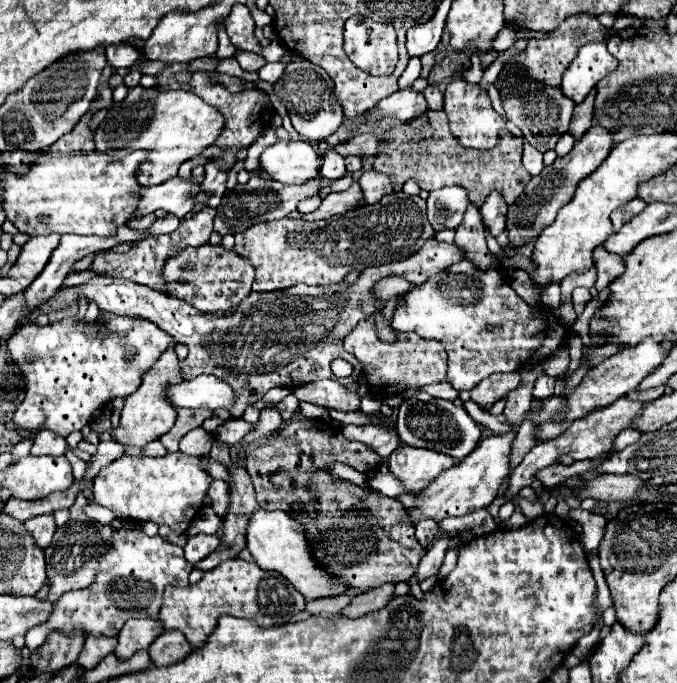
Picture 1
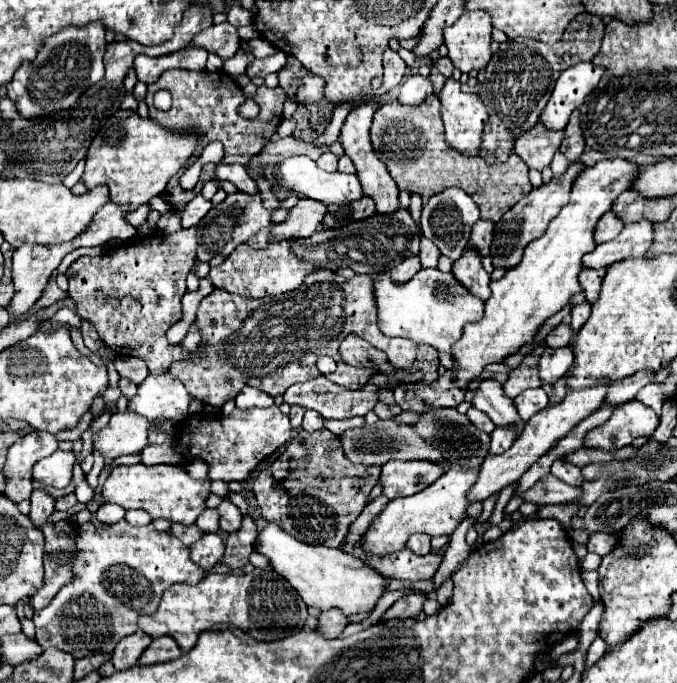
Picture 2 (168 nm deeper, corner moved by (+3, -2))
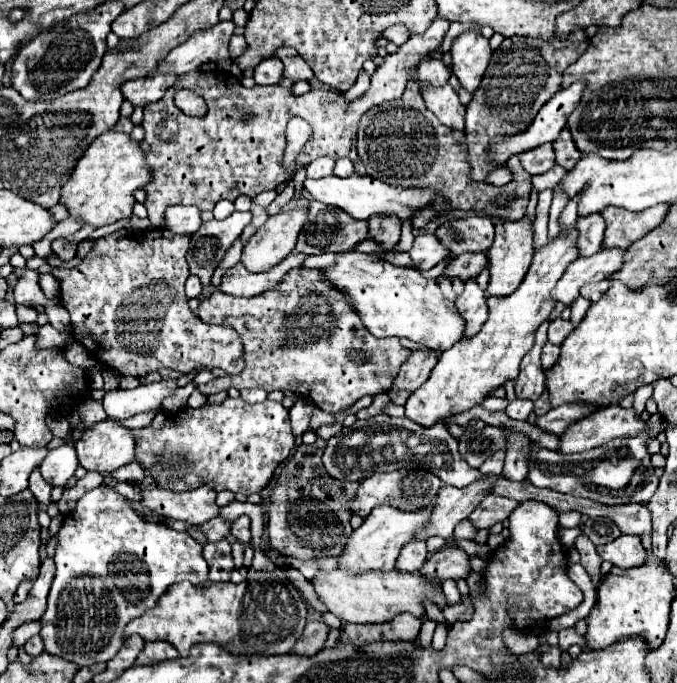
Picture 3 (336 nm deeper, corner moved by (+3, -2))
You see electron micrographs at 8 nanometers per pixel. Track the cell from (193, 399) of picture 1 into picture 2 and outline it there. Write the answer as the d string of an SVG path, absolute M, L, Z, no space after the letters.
M167 372L161 376L149 376L137 394L129 400L129 410L145 416L147 420L185 420L189 416L189 404L193 398L187 388L171 378Z

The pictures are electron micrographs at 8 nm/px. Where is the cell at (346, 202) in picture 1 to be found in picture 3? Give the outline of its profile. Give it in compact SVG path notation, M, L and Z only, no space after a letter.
M295 208L271 216L245 244L241 262L249 272L267 272L293 250L299 230L307 218L307 210Z

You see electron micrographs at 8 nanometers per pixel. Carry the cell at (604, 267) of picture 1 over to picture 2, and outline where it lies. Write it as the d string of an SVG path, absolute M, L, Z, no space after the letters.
M583 268L579 272L579 282L587 294L587 302L593 304L597 300L603 276L605 276L605 268L597 268L597 270L595 268Z

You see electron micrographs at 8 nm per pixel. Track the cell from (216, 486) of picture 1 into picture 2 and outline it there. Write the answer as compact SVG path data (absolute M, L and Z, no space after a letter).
M227 498L221 500L221 504L215 508L219 512L219 526L221 530L225 532L231 532L231 530L237 530L239 528L239 522L241 522L241 510Z

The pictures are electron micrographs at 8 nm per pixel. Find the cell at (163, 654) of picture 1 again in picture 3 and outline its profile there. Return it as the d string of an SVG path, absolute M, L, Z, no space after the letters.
M149 642L137 656L137 664L155 664L155 662L165 662L165 660L175 660L179 654L175 646L169 642Z

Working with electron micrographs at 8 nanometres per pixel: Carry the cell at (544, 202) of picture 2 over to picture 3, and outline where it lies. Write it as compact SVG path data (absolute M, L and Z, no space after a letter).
M527 218L517 220L517 222L499 220L495 224L495 242L491 250L487 252L487 258L489 258L487 268L489 268L491 278L485 290L485 298L503 298L515 292L517 286L523 282L533 260L533 224Z

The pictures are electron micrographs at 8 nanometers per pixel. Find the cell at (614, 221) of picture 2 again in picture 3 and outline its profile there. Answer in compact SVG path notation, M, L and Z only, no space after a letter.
M591 214L591 216L579 218L573 228L579 230L575 246L579 248L581 256L593 256L595 252L601 250L603 234L605 234L605 222L603 222L601 214Z

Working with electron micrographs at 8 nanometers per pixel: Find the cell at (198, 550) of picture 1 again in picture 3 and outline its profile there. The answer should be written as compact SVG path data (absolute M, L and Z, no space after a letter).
M227 540L205 544L203 556L209 564L209 580L213 582L231 580L231 572L235 570L235 566L233 566L233 556L231 556L231 544Z

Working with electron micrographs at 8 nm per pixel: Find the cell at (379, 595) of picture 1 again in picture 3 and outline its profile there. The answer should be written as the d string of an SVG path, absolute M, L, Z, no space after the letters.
M309 622L301 634L301 638L295 642L295 646L291 648L289 654L297 654L297 656L315 656L325 640L327 640L327 632L329 626L323 622Z

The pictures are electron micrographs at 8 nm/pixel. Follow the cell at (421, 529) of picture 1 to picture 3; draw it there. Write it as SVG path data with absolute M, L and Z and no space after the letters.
M411 540L403 546L399 558L397 558L397 570L399 572L417 572L427 560L427 546L425 542Z

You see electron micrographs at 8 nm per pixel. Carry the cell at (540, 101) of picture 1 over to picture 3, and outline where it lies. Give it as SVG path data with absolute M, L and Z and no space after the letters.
M551 144L539 146L535 150L529 150L527 154L519 156L521 166L533 176L533 174L545 174L555 166L555 152L551 150Z

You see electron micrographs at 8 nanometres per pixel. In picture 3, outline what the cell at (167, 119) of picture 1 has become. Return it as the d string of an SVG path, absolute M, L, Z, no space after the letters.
M113 132L101 134L91 142L85 154L79 158L71 178L61 188L59 204L67 208L69 216L79 218L83 224L91 224L95 228L113 224L121 218L129 218L133 214L133 190L145 186L151 180L151 170L147 170L141 146L129 138L129 134Z

